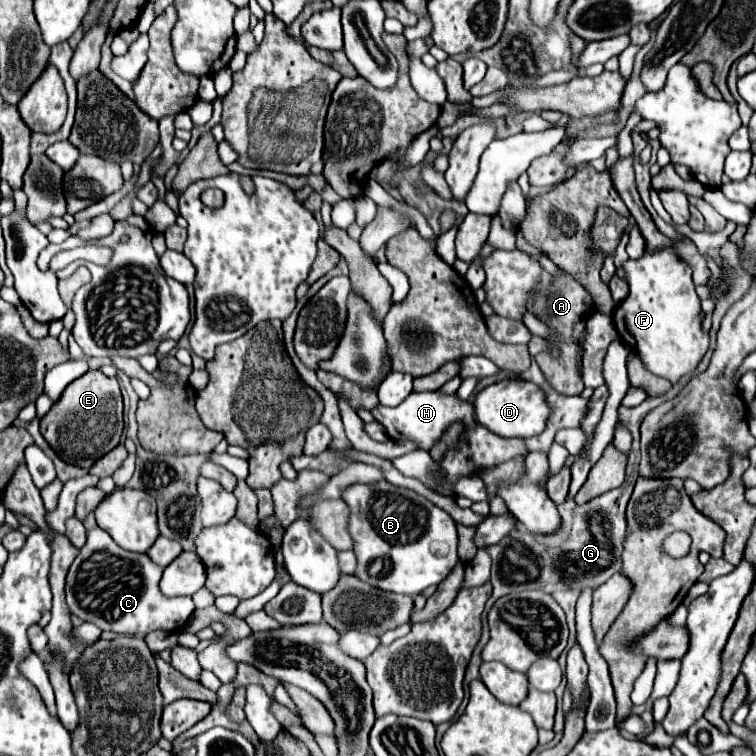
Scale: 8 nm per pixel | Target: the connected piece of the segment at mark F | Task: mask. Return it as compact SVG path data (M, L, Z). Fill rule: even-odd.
M662 248L656 252L644 252L644 256L640 260L626 260L624 266L626 276L628 276L628 286L630 286L630 294L626 296L626 300L622 300L614 312L614 326L620 334L620 338L634 350L640 354L642 362L646 364L646 368L656 374L656 376L664 376L668 378L672 384L680 380L680 376L692 372L698 362L702 360L702 356L708 350L708 334L704 334L700 330L700 298L694 290L694 282L692 282L692 270L688 268L686 262L682 262L676 252L672 252L672 248Z

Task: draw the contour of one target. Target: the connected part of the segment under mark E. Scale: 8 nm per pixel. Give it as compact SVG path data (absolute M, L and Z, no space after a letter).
M88 370L80 380L72 382L58 404L40 420L40 432L52 450L66 462L78 468L90 468L100 456L110 452L122 436L122 394L116 378L104 376L100 370Z

